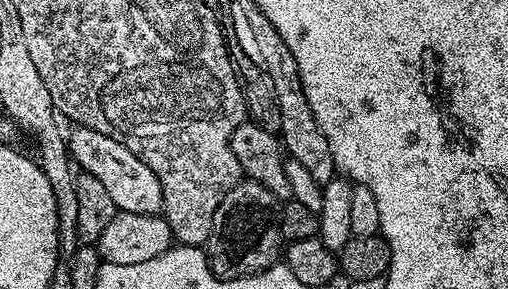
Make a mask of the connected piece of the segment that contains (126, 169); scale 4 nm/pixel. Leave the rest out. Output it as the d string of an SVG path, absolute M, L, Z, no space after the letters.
M76 126L73 134L67 135L68 153L75 165L83 173L94 176L106 188L110 200L114 200L117 211L125 210L135 214L160 214L164 208L164 197L158 176L150 172L126 144L118 144L110 136L102 136L102 132L94 132L94 128Z

